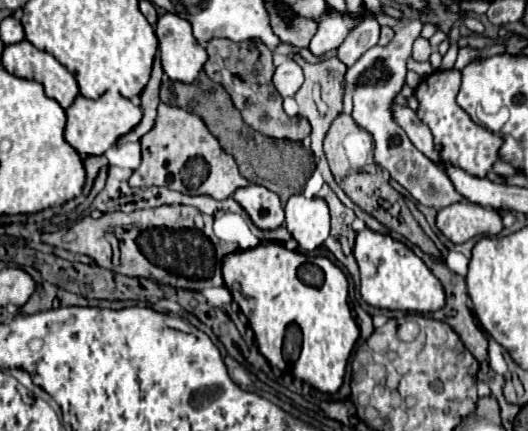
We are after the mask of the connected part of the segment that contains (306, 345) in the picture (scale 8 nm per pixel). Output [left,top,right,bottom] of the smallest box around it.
[223,243,359,393]

